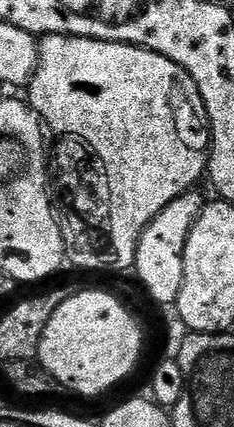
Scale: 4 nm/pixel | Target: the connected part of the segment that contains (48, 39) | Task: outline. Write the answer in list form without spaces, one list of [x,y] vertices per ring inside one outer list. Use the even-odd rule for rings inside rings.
[[[47,33],[38,42],[38,67],[34,70],[33,77],[28,82],[28,90],[30,89],[30,97],[28,96],[28,104],[35,113],[38,114],[39,118],[43,121],[45,128],[50,129],[54,133],[54,145],[52,141],[52,165],[58,168],[58,195],[56,191],[56,197],[62,201],[66,201],[67,209],[66,213],[70,217],[74,217],[78,213],[77,205],[86,212],[86,225],[90,229],[94,229],[98,225],[98,229],[102,233],[98,233],[94,237],[94,241],[89,241],[84,234],[78,233],[72,237],[72,247],[66,250],[66,261],[69,264],[79,265],[82,269],[127,269],[127,271],[133,270],[134,260],[136,259],[136,247],[138,246],[138,240],[143,231],[148,227],[148,223],[152,223],[152,219],[156,219],[156,215],[160,215],[160,211],[164,211],[164,207],[168,207],[168,203],[172,203],[172,199],[176,199],[180,195],[191,192],[195,188],[194,185],[198,180],[205,178],[208,173],[208,154],[210,152],[210,120],[206,114],[206,104],[204,99],[200,95],[200,91],[196,87],[196,83],[192,77],[189,77],[182,68],[176,63],[172,63],[172,59],[168,59],[164,55],[154,53],[150,49],[142,49],[138,45],[125,45],[123,41],[97,41],[95,37],[66,37],[63,33]]]

